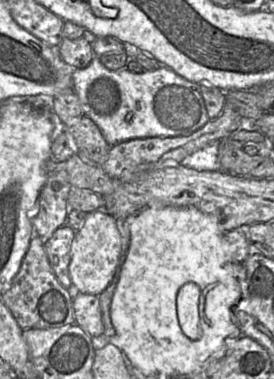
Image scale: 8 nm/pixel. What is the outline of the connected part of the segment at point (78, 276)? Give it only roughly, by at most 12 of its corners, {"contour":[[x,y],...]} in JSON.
{"contour":[[86,215],[75,233],[69,273],[83,294],[100,296],[122,251],[117,219]]}

